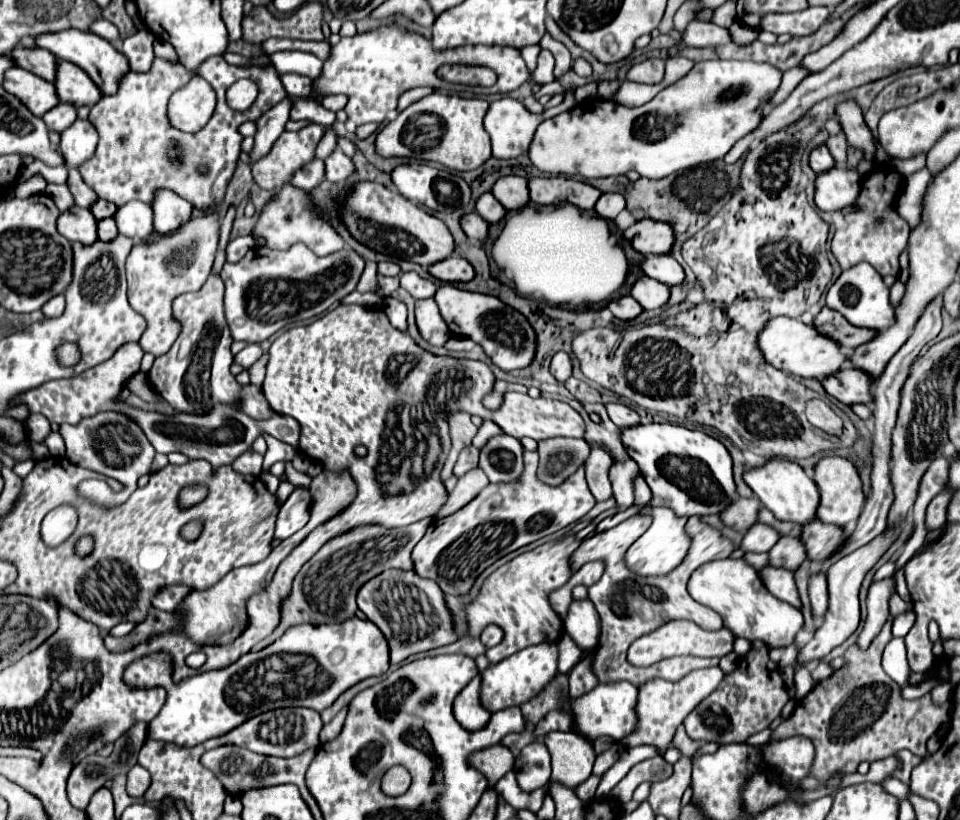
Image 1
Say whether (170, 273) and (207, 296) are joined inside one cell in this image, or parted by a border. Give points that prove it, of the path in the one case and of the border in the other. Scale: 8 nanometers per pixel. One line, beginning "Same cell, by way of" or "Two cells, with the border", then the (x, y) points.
Two cells, with the border (156, 357), (165, 355), (181, 333), (181, 323), (174, 317), (172, 309), (173, 300), (178, 295), (199, 291), (211, 274)

